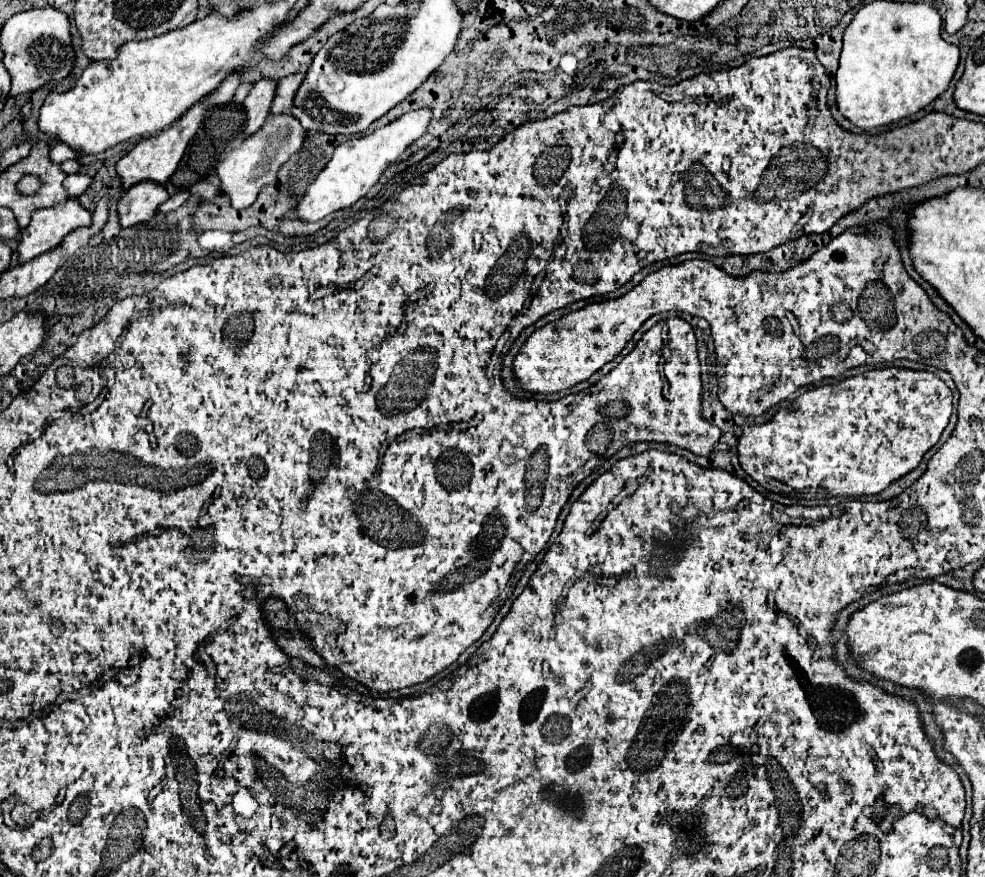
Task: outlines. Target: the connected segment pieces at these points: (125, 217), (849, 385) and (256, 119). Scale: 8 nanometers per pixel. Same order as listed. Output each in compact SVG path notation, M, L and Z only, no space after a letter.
M145 180L141 184L131 186L117 204L121 226L127 228L147 222L157 212L157 206L163 204L167 198L169 192L163 184L153 184L151 180Z
M875 368L875 370L869 370L861 376L853 376L853 378L845 378L837 384L829 384L829 386L821 386L821 388L815 388L803 396L799 396L797 400L793 400L789 404L789 408L781 408L771 422L767 424L761 424L761 426L753 426L753 428L745 428L743 434L739 436L737 440L737 456L741 460L741 468L753 478L757 480L759 484L769 480L769 478L775 478L783 484L787 484L789 488L792 488L797 493L806 493L806 489L809 491L807 496L809 498L830 498L833 496L867 496L867 494L879 494L881 490L885 490L893 480L901 478L903 474L915 470L923 458L923 454L937 444L941 432L945 430L945 426L949 424L949 416L951 416L951 400L953 400L953 394L949 390L949 386L937 378L933 372L925 372L925 370L909 370L909 368Z
M261 78L255 84L255 88L249 92L249 96L245 98L245 102L243 102L243 106L247 110L245 134L257 132L263 126L263 122L267 120L271 104L275 100L277 84L279 84L279 80L275 80L275 78Z

